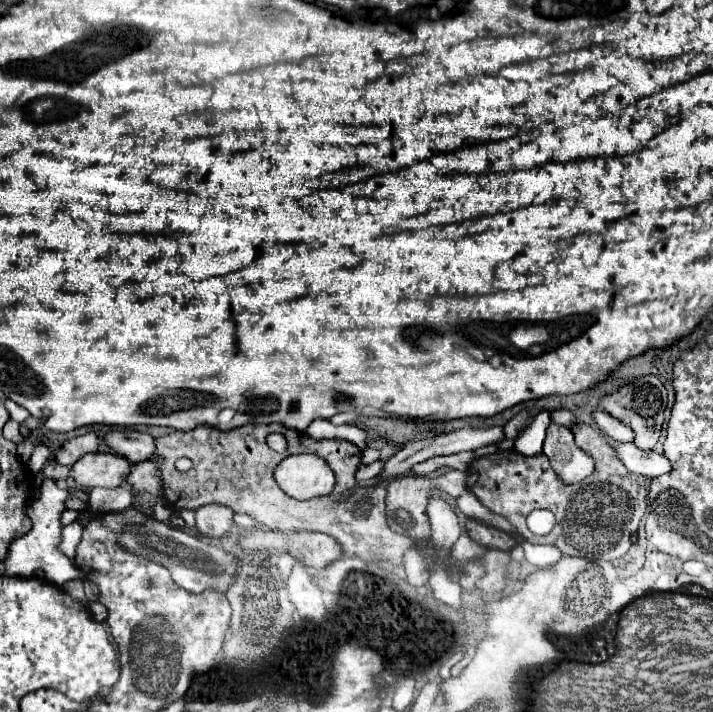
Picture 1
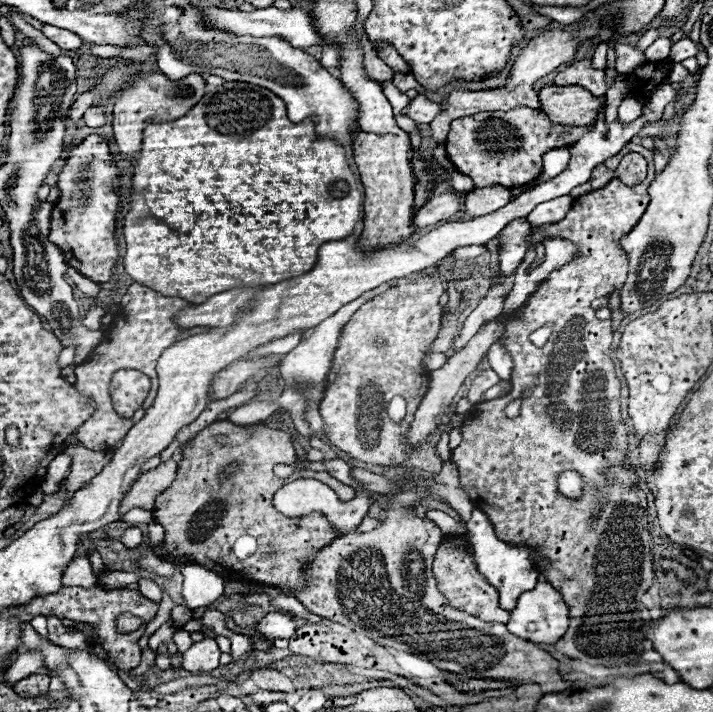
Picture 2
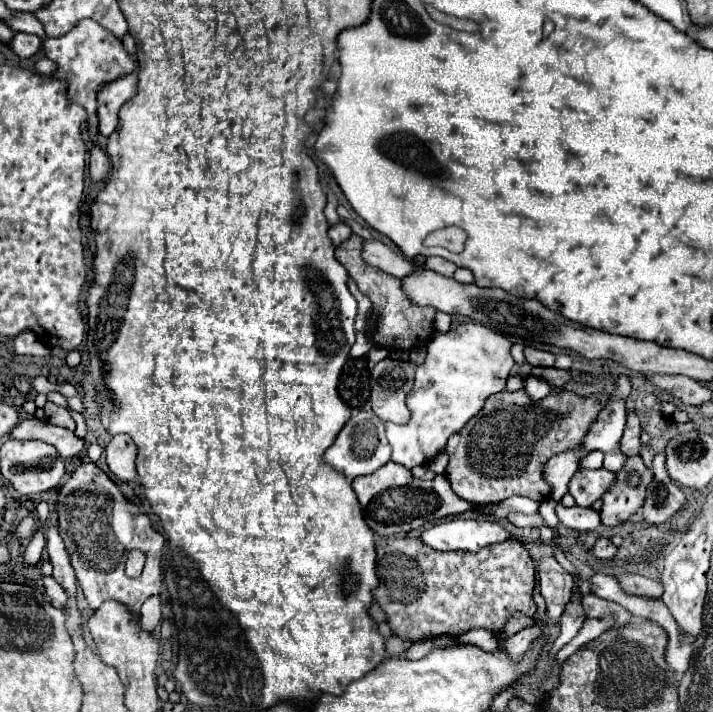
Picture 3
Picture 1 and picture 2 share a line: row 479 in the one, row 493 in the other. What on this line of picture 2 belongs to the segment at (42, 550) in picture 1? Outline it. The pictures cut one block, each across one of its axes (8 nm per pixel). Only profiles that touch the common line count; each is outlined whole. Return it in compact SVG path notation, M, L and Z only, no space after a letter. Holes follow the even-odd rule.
M58 454L58 456L50 462L48 472L46 472L46 476L44 476L44 482L42 482L44 494L52 494L52 492L58 490L60 482L66 480L66 476L68 476L70 462L72 462L72 460L70 460L70 456L66 456L66 454Z

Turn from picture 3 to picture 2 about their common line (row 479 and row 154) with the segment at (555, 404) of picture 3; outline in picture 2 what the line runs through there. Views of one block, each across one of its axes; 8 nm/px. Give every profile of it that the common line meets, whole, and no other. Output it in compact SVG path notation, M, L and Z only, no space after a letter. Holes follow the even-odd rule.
M516 106L508 112L480 112L474 116L458 118L446 140L446 152L456 170L474 180L474 188L486 186L524 186L536 180L542 172L542 156L554 148L566 148L592 132L594 124L580 128L564 128L544 122L544 114L530 112L528 106Z

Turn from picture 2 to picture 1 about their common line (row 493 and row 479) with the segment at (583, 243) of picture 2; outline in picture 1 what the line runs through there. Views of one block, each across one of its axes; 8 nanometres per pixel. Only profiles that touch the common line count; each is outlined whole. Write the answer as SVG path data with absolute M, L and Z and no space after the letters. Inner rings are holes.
M576 424L572 428L577 446L592 454L596 468L594 472L572 486L560 482L550 468L544 454L522 456L514 450L500 450L490 456L476 458L466 474L466 488L492 512L504 516L516 532L532 544L554 544L564 556L586 556L586 558L620 558L630 548L630 538L638 530L640 518L646 512L644 498L646 486L644 476L630 474L624 464L616 458L608 444L608 438L588 424ZM546 508L556 516L556 526L548 536L534 536L526 528L526 516L532 510Z

